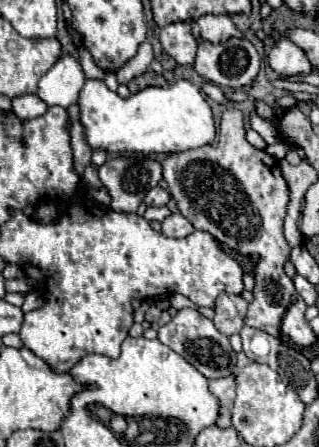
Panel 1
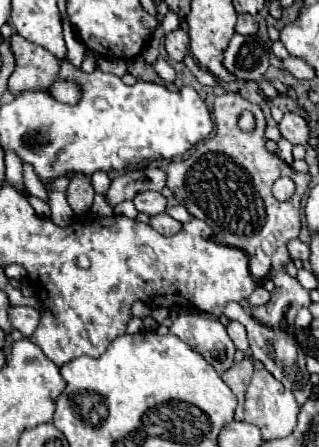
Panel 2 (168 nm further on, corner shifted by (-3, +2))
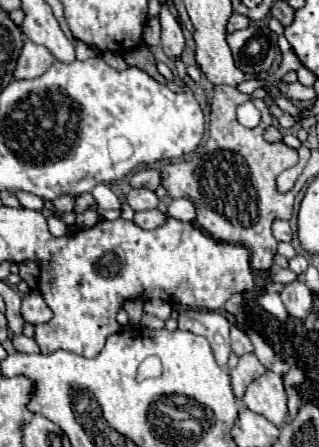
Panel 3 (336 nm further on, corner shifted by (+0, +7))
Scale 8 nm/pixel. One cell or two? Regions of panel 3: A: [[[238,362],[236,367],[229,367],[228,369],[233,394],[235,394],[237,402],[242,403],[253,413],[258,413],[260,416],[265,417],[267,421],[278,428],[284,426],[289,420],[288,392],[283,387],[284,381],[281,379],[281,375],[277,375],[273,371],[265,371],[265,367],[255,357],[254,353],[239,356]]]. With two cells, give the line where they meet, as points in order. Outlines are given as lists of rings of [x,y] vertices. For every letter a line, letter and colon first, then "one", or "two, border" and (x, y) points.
A: two, border (265, 372), (257, 376), (246, 387), (241, 399), (242, 402)

